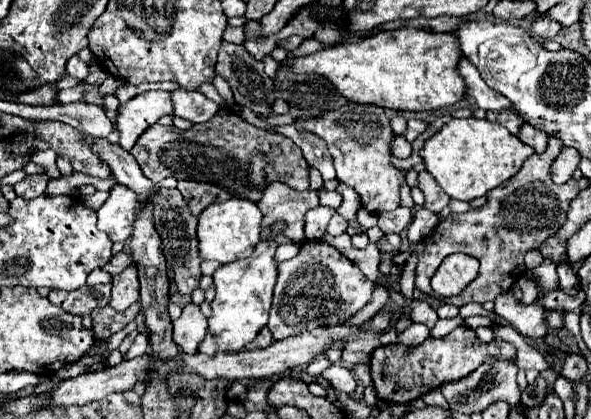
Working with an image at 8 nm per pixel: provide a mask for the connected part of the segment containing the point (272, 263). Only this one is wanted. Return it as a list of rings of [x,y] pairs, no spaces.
[[[271,225],[269,239],[263,239],[251,257],[235,261],[231,265],[221,265],[213,273],[215,281],[215,301],[211,303],[211,317],[209,317],[209,333],[199,345],[201,353],[213,355],[217,351],[241,351],[249,341],[255,339],[255,335],[267,325],[271,299],[273,299],[273,287],[277,281],[277,241],[275,237],[283,233],[283,225]]]

